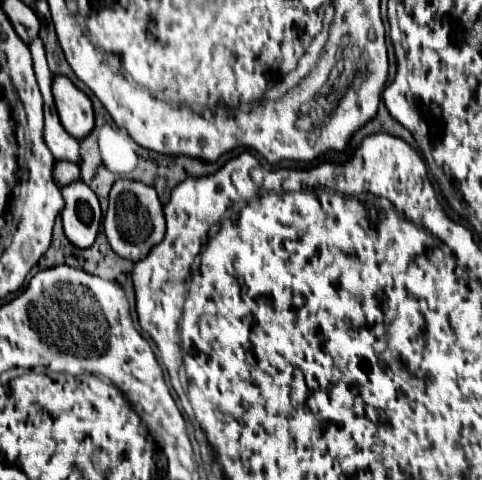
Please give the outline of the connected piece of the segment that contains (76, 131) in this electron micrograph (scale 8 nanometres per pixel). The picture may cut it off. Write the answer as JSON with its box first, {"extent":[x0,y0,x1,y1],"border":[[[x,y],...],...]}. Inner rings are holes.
{"extent":[52,76,94,140],"border":[[[54,76],[52,96],[64,130],[82,140],[82,134],[90,134],[94,128],[92,102],[84,92],[80,92],[66,76]]]}

